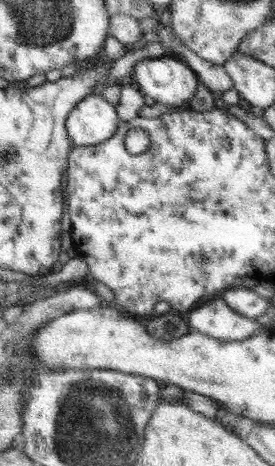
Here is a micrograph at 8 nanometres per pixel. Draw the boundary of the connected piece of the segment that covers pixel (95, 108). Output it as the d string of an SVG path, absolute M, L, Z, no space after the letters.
M91 93L69 113L66 129L73 146L98 145L114 137L119 124L116 106Z

